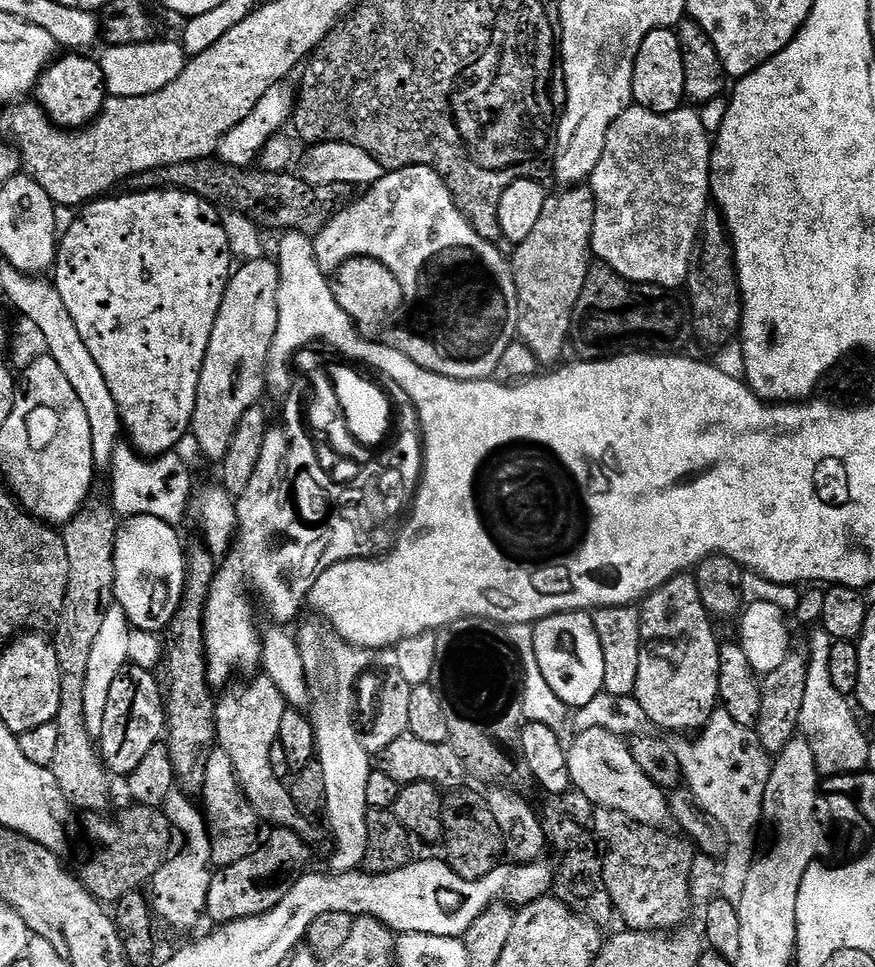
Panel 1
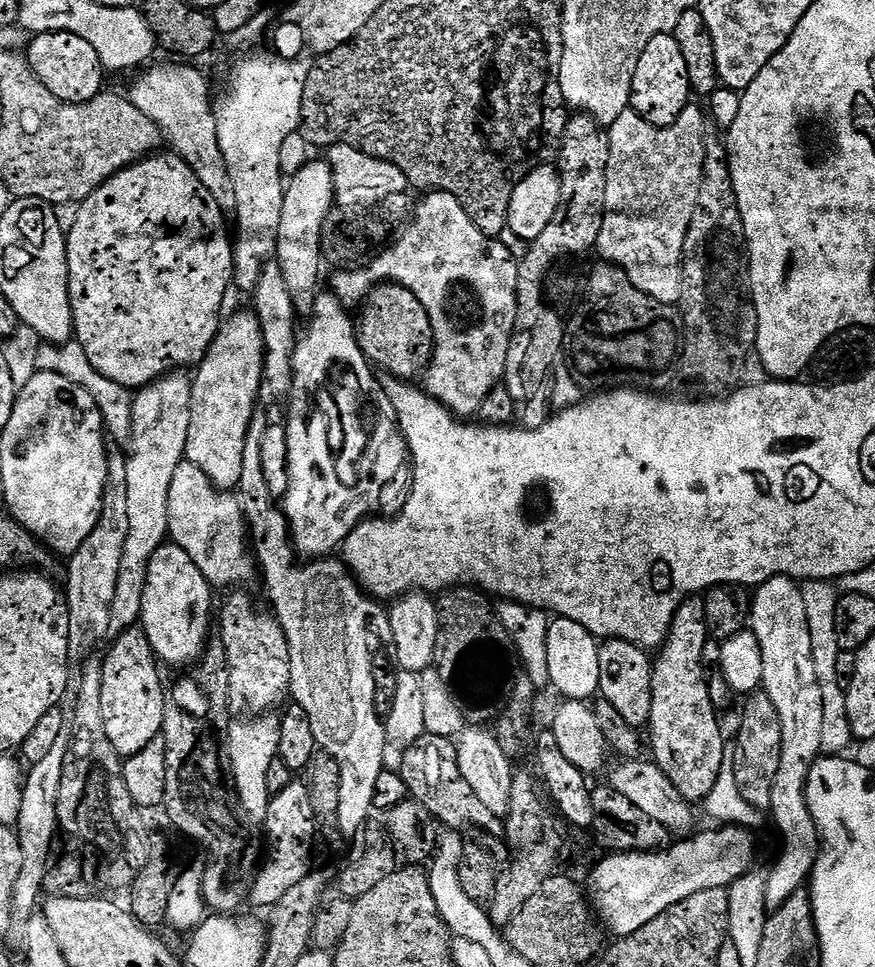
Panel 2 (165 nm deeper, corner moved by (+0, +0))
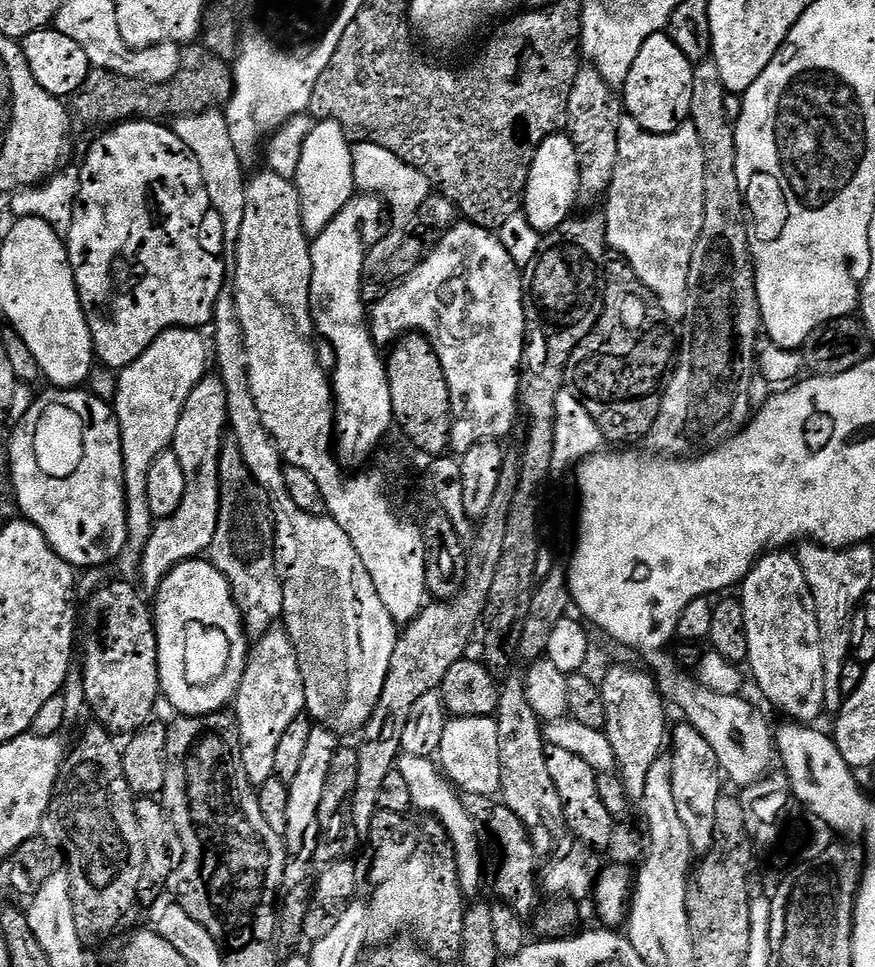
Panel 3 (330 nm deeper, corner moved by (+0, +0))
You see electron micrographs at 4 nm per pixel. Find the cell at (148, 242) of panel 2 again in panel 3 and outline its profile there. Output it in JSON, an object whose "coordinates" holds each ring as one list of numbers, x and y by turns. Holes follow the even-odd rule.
{"coordinates":[[134,120,127,124,117,124,109,127,105,136,100,136,92,144,84,164,80,169,80,192,77,195,76,207,73,210,73,225,70,226,69,236,66,239,68,261,74,270,76,288,80,292,80,305,84,311,86,322,90,326,94,356,103,367,109,370,123,370,129,368,137,358,146,351,152,343,168,328,190,328,204,330,213,323,216,315,218,294,226,287,226,278,212,272,214,266,212,256,204,252,200,245,200,227,204,219,210,216,210,205,206,186,202,178,200,163,193,158,192,153,185,148,184,143,176,137,171,127,160,122]]}

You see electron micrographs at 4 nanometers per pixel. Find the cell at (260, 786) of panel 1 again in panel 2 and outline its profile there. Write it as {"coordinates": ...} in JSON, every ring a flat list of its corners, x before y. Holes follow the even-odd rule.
{"coordinates":[[232,590,225,596,228,597,224,600,224,609,218,612,218,635,225,644,229,670,228,707,232,710,253,708,256,714,263,713,260,712,263,708,279,709,289,699,291,686,286,634,275,615,259,612,244,590]]}

